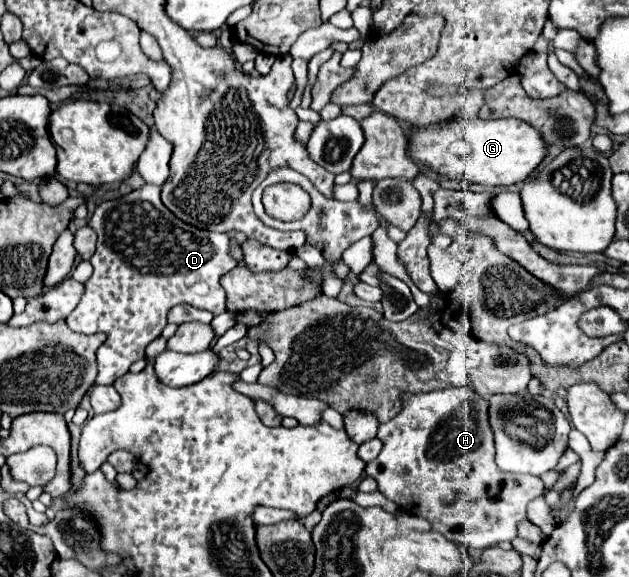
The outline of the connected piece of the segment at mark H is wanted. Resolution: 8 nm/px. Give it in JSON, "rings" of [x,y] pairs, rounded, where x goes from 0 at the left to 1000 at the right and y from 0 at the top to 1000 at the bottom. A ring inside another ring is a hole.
{"rings":[[[750,671],[642,685],[636,719],[601,740],[601,761],[610,775],[604,789],[582,806],[582,823],[595,827],[601,847],[617,865],[630,868],[639,886],[680,899],[690,920],[722,941],[769,951],[795,938],[814,938],[820,931],[820,910],[836,896],[836,875],[865,851],[859,827],[811,823],[789,809],[785,764],[776,737],[776,695],[754,681]]]}

